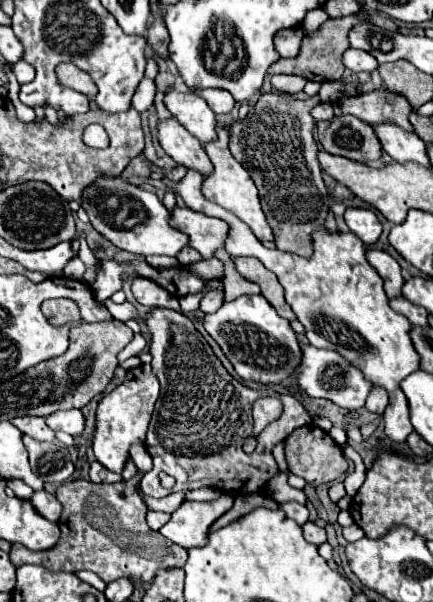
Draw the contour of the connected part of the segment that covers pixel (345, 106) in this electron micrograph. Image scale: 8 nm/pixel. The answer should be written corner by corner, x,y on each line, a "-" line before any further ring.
380,85
378,89
374,89
370,93
332,103
332,107
334,107
334,115
350,113
370,125
382,123
384,119
390,117
400,127
412,129
412,125
408,123
408,101
384,85

